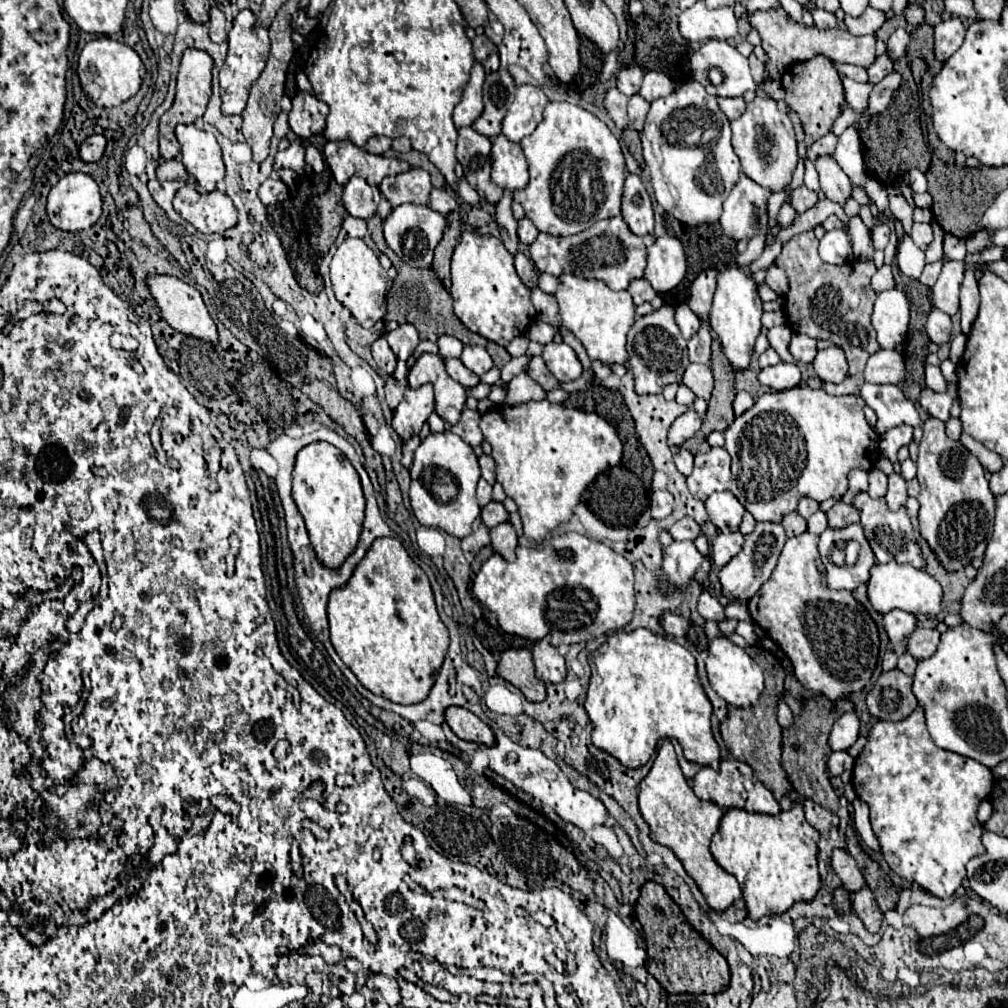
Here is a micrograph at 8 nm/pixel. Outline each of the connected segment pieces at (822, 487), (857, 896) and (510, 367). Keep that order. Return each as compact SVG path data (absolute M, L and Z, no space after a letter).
M795 386L781 392L763 394L753 408L735 418L725 432L725 448L731 456L733 494L753 514L757 522L781 522L789 512L795 512L797 502L805 496L823 502L841 498L849 488L849 472L853 468L873 470L879 458L879 434L867 424L863 414L865 402L861 396L831 396L823 388L813 390Z
M861 888L859 892L855 892L851 906L853 906L853 912L861 918L861 922L865 924L865 928L869 932L879 932L883 914L881 914L881 910L879 910L869 888Z
M521 356L521 358L511 358L503 368L501 368L501 382L509 382L513 376L517 376L519 372L527 370L529 358Z

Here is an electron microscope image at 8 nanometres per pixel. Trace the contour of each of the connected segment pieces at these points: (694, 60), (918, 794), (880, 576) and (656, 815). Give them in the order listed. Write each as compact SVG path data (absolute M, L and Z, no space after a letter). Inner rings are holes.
M725 40L703 42L691 56L691 72L695 80L701 82L713 96L743 96L743 92L757 88L751 78L747 58L741 56L737 48ZM709 68L721 70L723 82L719 86L711 84L707 76Z
M921 708L901 722L877 722L869 732L863 752L855 758L853 768L855 792L871 808L871 826L889 868L937 898L949 898L963 884L967 862L985 852L981 846L983 826L975 814L981 800L987 798L991 784L993 774L989 768L933 744Z
M887 562L887 564L875 564L871 568L871 578L867 582L867 598L871 606L885 614L893 608L911 612L911 614L927 614L927 616L937 616L941 610L941 584L933 580L925 570L913 568L909 564L897 564L897 562Z
M663 740L649 774L639 784L639 808L643 820L649 824L651 840L673 850L673 854L681 860L685 872L695 880L711 910L723 912L741 898L741 888L735 876L727 874L709 852L709 842L719 830L723 810L717 804L703 802L693 794L685 776L681 774L673 744L669 740Z

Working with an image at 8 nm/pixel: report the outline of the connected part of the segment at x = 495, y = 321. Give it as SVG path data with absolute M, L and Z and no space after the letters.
M465 230L451 262L451 298L455 304L455 316L471 330L487 340L507 346L513 336L525 334L535 320L535 308L531 304L531 290L521 282L513 266L513 254L505 250L503 242L491 234L477 234Z

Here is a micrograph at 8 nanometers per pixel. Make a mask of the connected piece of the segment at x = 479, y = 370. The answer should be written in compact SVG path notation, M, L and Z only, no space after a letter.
M465 346L465 348L463 348L463 354L461 354L461 362L463 362L471 372L475 372L477 376L481 376L481 374L485 374L487 370L493 368L491 356L489 356L487 350L481 348L481 346Z

